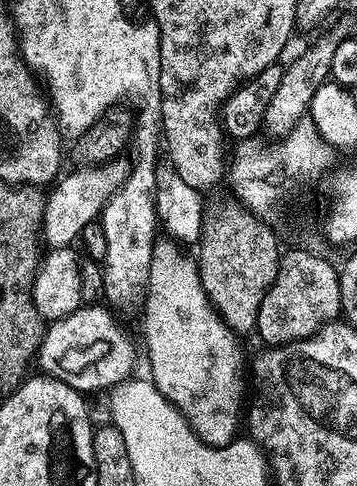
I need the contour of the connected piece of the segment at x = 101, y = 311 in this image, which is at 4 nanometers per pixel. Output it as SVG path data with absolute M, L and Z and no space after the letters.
M84 304L80 309L75 310L67 318L53 322L44 331L44 338L40 341L38 351L38 363L45 375L50 378L57 378L66 384L77 388L85 388L92 382L96 374L96 386L100 390L107 391L124 382L133 372L132 365L136 362L136 346L128 339L128 334L116 323L116 318L111 314L113 311L107 305Z

